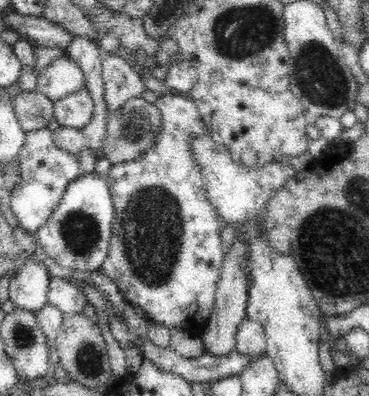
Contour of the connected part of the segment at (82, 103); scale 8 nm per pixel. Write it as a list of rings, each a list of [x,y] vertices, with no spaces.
[[[85,86],[54,102],[54,119],[59,127],[84,129],[94,114],[94,100]]]

